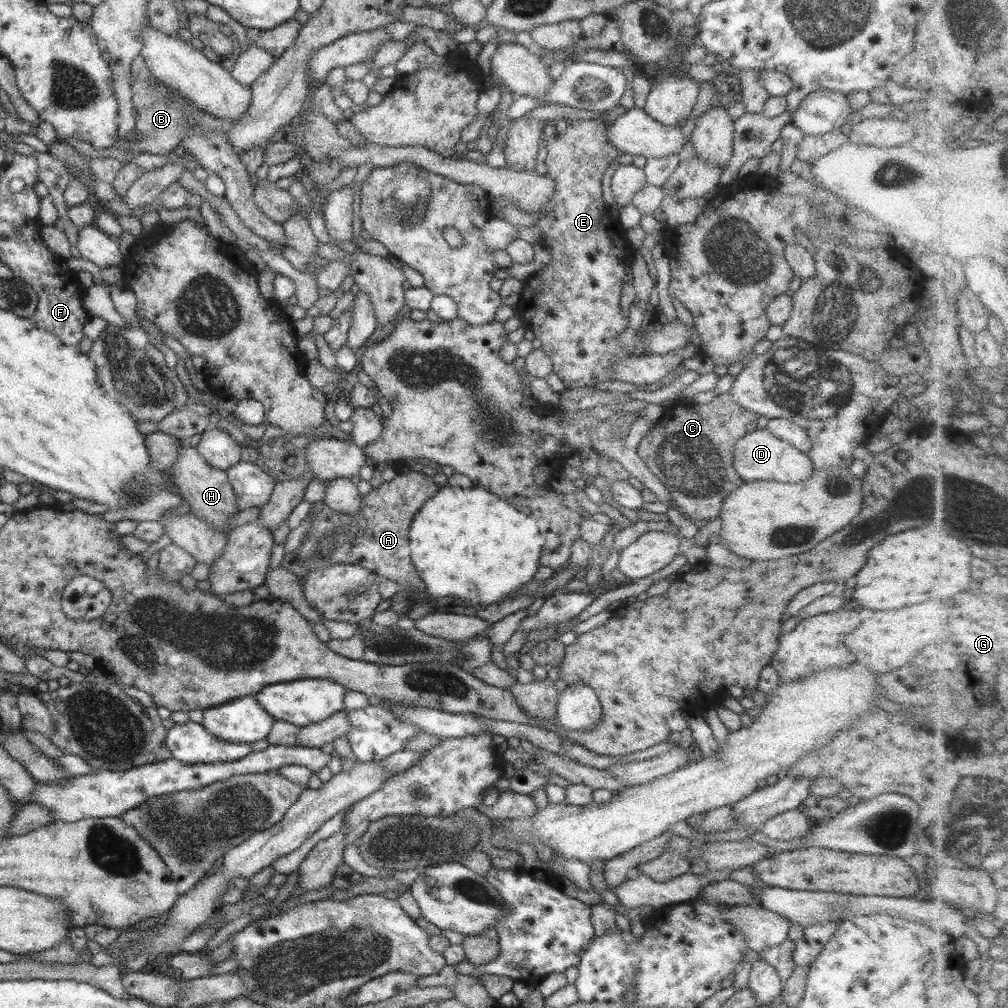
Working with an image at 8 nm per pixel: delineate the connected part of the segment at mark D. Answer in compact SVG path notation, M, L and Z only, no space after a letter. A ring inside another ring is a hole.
M767 428L753 430L736 441L733 467L746 483L759 480L795 483L812 476L814 470L807 453L774 436Z

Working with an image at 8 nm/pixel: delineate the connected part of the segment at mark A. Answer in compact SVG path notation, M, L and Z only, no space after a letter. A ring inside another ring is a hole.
M409 471L384 481L377 488L372 487L368 494L361 497L361 505L355 515L334 512L324 502L311 503L307 516L313 518L313 525L310 524L310 532L304 536L300 548L292 553L290 559L308 573L339 563L359 565L376 573L378 578L394 580L399 587L426 591L426 584L420 579L411 560L409 531L415 514L439 489L440 486L432 481L432 477L423 472ZM330 529L334 532L337 529L339 533L332 534Z

